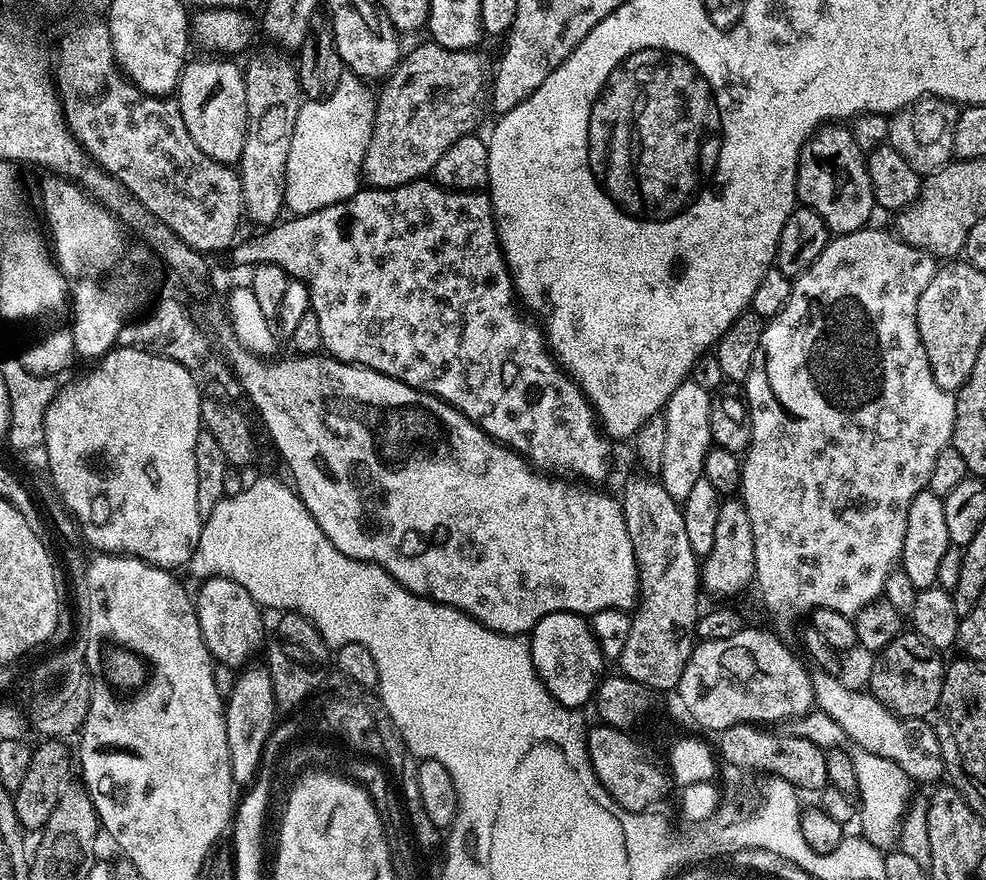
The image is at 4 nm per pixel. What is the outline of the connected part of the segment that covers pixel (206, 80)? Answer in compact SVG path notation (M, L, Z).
M208 58L212 60L189 59L184 66L184 73L180 75L178 99L182 110L182 122L186 122L186 130L190 130L190 138L198 145L198 150L214 162L229 166L239 165L242 158L242 146L246 146L246 126L248 125L248 111L246 110L246 82L244 68L236 65L232 58Z

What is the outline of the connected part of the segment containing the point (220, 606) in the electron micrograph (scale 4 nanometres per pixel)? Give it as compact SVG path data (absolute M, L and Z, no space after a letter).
M221 575L209 576L201 584L204 585L194 592L194 603L198 626L202 630L202 638L206 642L208 652L216 664L243 669L259 648L261 651L266 640L264 620L260 617L262 609L254 602L254 598L250 598L250 594L246 594L242 586L238 586L238 582L230 578Z

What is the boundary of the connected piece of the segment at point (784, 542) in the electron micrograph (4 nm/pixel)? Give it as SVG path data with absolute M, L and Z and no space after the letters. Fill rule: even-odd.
M865 226L857 232L833 235L822 254L818 254L818 262L793 279L792 293L786 306L782 306L780 313L764 325L750 374L742 388L748 402L752 437L742 460L739 495L750 514L750 530L754 530L754 588L760 591L765 606L780 620L792 620L803 612L804 615L811 614L816 608L851 613L858 601L869 604L883 597L886 578L897 567L902 554L910 502L914 502L914 498L927 489L930 470L934 470L934 461L938 459L938 450L952 443L956 398L934 382L916 321L918 298L922 290L930 286L930 278L934 278L938 267L937 257L910 246L891 231L883 232L880 228L872 227Z

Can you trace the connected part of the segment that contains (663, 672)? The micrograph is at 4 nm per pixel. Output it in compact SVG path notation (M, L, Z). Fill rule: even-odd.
M639 475L625 482L622 495L626 534L630 534L630 546L634 546L638 566L640 598L631 613L630 638L626 638L618 667L634 682L660 693L671 688L673 691L679 685L694 647L698 619L696 595L702 592L701 561L690 550L683 507L666 494L659 479Z

